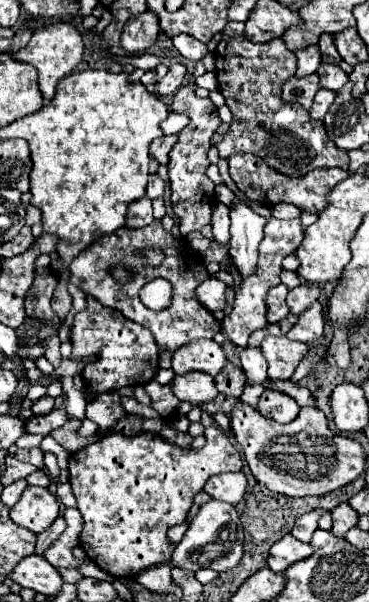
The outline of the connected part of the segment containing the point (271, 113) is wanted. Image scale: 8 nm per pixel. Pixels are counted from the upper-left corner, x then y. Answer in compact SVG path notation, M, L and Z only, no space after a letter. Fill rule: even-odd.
M229 21L215 49L219 91L225 97L225 105L233 113L231 129L221 141L215 143L219 157L227 159L233 153L253 153L271 169L287 177L303 177L315 169L347 169L347 151L341 151L325 135L323 123L309 119L307 111L297 107L297 103L281 101L281 87L291 75L295 75L297 65L297 59L293 59L293 53L285 47L283 39L253 45L244 31L244 22Z

